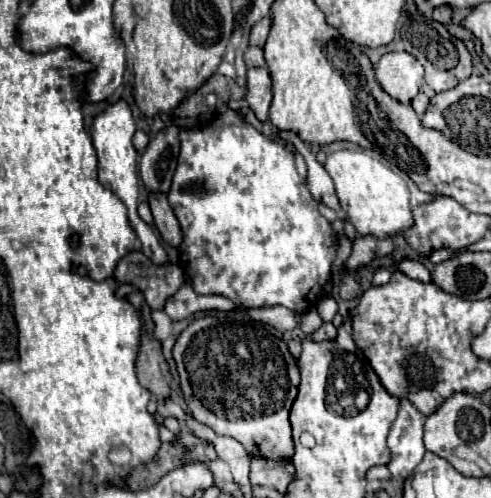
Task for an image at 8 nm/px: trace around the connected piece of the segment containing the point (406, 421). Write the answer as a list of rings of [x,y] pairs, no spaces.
[[[401,398],[397,418],[391,424],[387,438],[391,450],[391,462],[387,464],[387,468],[393,478],[405,480],[423,460],[423,424],[425,416],[407,398]]]

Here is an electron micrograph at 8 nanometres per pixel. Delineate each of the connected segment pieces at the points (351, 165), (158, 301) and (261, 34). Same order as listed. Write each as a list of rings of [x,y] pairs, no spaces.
[[[345,141],[345,148],[329,154],[325,162],[325,170],[335,184],[341,208],[361,236],[369,234],[375,238],[391,238],[399,232],[405,232],[413,224],[409,188],[399,176],[399,172],[404,171],[385,159],[377,150],[364,149]]]
[[[129,252],[115,268],[115,274],[113,274],[115,280],[119,282],[129,282],[133,286],[137,286],[143,294],[145,294],[145,300],[147,304],[153,308],[153,310],[163,310],[163,304],[181,288],[181,284],[185,282],[185,276],[183,276],[183,270],[175,264],[153,264],[143,252]]]
[[[263,18],[261,22],[257,22],[253,28],[251,28],[251,38],[249,38],[249,44],[251,46],[263,46],[265,40],[267,40],[267,34],[271,30],[271,18]]]

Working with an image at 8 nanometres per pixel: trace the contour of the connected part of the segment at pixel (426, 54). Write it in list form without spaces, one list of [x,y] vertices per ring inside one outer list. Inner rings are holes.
[[[411,20],[401,28],[401,42],[409,54],[413,54],[425,68],[425,82],[433,92],[443,92],[457,86],[461,80],[471,76],[471,54],[465,44],[451,38],[447,28],[435,20]]]

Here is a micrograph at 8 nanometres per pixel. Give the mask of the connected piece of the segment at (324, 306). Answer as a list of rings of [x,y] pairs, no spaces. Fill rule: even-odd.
[[[331,296],[331,298],[325,298],[325,300],[321,300],[321,302],[319,302],[319,306],[317,306],[317,310],[319,310],[319,314],[321,314],[323,322],[331,322],[335,314],[338,312],[338,304]]]

